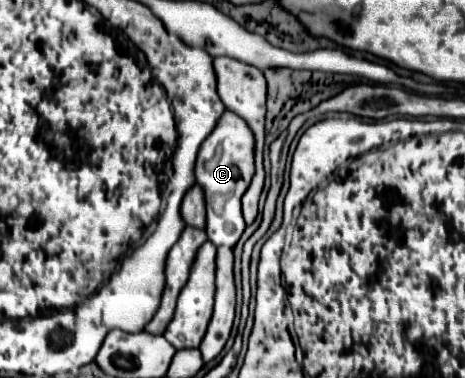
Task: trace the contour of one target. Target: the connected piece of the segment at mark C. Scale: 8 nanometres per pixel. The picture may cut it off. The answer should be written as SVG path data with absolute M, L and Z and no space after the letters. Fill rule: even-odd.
M225 110L217 120L217 126L201 144L195 176L205 188L207 200L207 236L215 246L229 244L235 246L245 230L245 220L241 216L241 196L249 188L255 174L255 138L247 122L231 110Z

